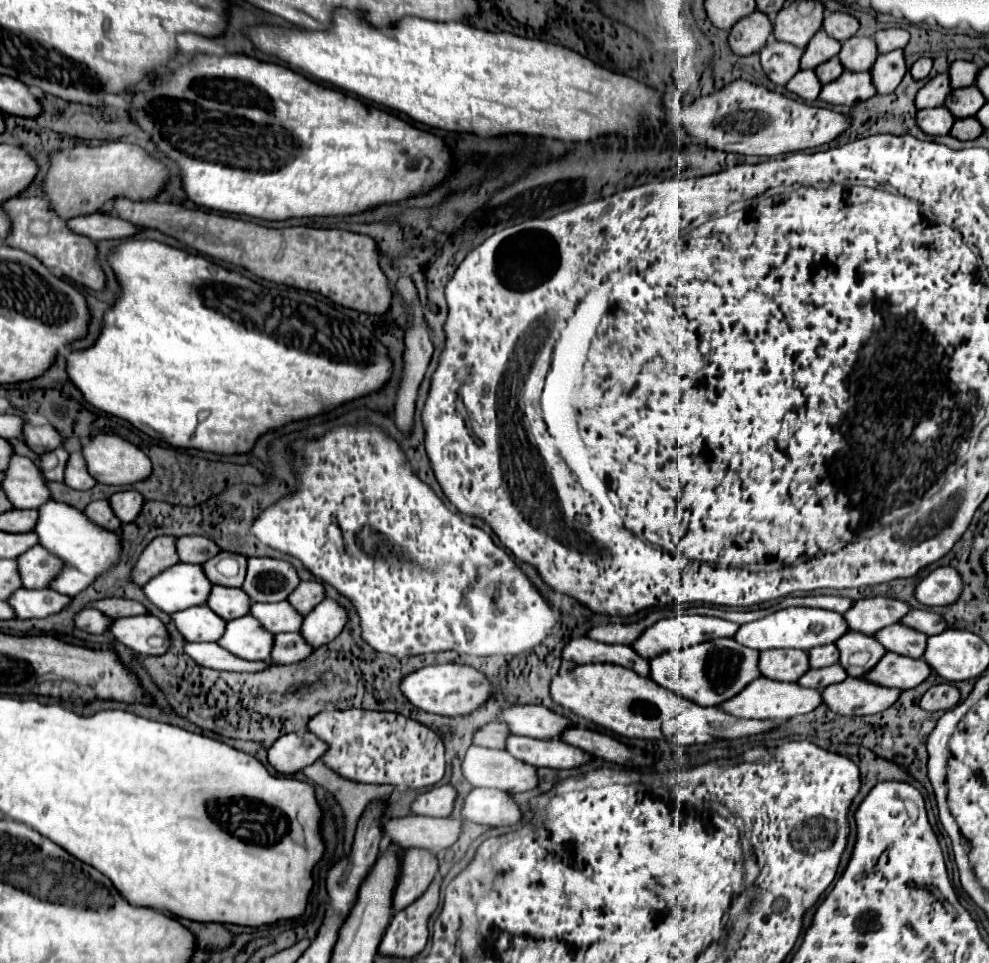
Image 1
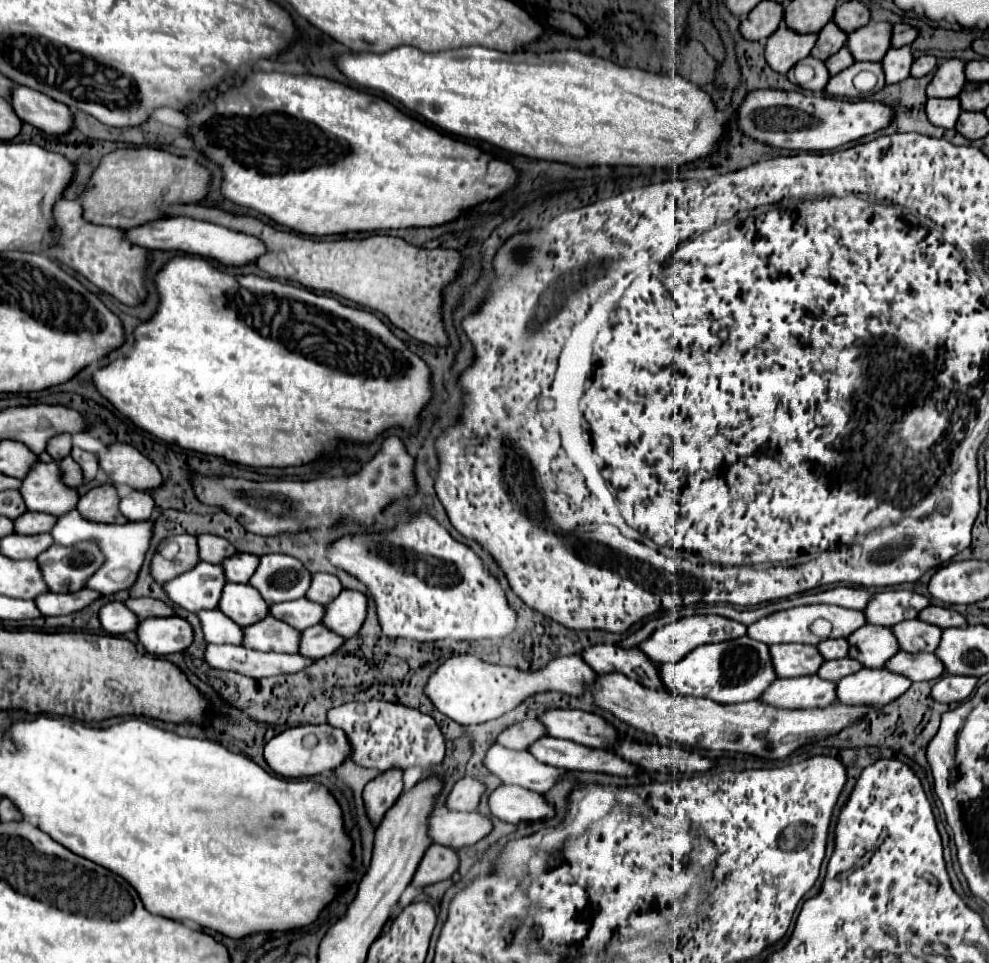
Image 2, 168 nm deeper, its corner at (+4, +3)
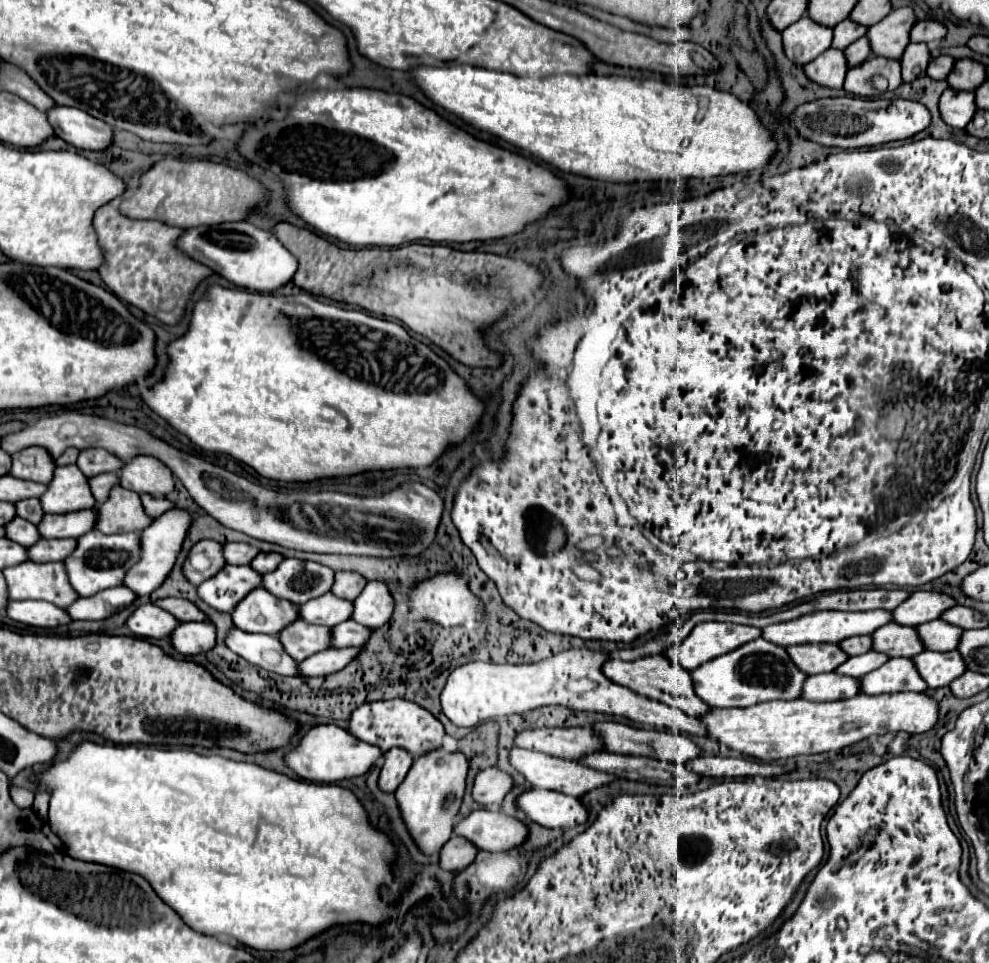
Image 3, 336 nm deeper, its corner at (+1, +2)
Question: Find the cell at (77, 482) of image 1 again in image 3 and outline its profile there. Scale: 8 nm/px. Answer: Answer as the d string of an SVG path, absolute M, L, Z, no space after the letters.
M89 448L89 450L83 450L79 454L77 466L81 468L81 472L87 478L93 478L93 476L99 476L99 474L105 474L105 472L117 472L117 470L121 470L123 462L117 456L113 456L111 452L107 452L107 450Z

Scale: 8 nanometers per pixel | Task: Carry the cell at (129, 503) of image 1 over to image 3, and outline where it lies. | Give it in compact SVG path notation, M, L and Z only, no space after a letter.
M141 494L141 502L143 502L143 508L149 512L151 518L159 518L167 510L175 508L175 504L171 500L157 498L157 496L151 496L151 494Z

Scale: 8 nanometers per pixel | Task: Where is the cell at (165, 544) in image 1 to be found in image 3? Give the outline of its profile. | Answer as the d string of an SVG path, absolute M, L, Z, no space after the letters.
M201 540L191 548L187 562L183 564L183 574L191 584L197 586L213 578L225 564L223 544L215 540Z

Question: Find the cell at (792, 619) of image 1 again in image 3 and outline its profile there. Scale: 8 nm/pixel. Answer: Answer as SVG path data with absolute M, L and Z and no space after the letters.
M823 610L815 614L801 616L799 620L781 622L775 626L763 628L763 638L779 644L779 646L793 646L793 644L805 644L805 642L841 642L851 636L861 634L873 634L877 628L885 626L887 622L893 622L893 614L889 610L871 610L871 612L835 612L835 610Z

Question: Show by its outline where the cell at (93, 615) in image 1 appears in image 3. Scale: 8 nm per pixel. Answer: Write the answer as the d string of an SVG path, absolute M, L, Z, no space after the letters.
M145 604L133 612L133 616L127 620L127 626L135 636L159 640L169 638L171 632L179 626L179 620L157 604Z

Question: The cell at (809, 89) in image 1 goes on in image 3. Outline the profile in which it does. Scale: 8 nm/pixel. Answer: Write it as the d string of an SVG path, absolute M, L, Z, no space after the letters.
M829 48L805 66L807 76L827 88L841 88L847 74L847 58L843 50Z

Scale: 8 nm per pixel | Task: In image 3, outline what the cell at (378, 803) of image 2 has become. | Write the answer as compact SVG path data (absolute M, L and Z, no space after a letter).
M391 748L389 752L385 752L385 764L381 768L379 788L385 792L395 792L397 786L407 776L411 764L413 764L413 756L403 748Z

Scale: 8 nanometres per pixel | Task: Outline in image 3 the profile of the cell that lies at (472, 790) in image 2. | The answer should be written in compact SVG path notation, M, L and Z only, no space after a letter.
M497 766L485 768L477 774L473 784L473 798L479 804L501 804L507 792L513 788L513 778Z

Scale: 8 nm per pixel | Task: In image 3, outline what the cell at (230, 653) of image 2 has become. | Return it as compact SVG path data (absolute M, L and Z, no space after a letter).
M331 648L329 652L319 652L299 662L299 672L303 676L327 676L343 670L363 648Z

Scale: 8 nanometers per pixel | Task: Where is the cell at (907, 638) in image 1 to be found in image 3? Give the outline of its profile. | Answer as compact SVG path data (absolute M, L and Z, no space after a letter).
M931 620L931 622L919 624L917 632L919 632L919 636L921 636L927 650L951 652L951 650L957 650L961 634L965 630L959 628L959 626L953 626L945 620Z

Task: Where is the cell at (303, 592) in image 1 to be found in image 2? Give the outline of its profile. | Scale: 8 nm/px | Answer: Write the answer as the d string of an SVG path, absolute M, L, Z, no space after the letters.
M314 573L314 575L312 575L310 589L306 591L306 599L314 601L314 603L320 603L320 605L326 605L326 603L330 603L340 591L342 591L342 585L340 585L340 581L338 581L334 575Z

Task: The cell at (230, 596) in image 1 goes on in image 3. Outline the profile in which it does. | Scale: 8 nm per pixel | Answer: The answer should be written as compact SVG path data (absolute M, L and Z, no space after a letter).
M257 588L237 604L231 616L235 626L243 632L279 634L299 620L299 608L289 600L273 596L265 588Z

